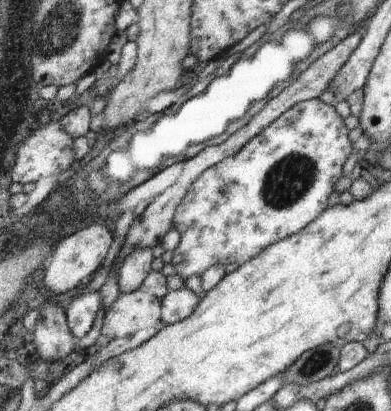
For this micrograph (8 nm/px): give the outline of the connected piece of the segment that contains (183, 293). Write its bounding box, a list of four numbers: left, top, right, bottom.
[161,287,199,325]

